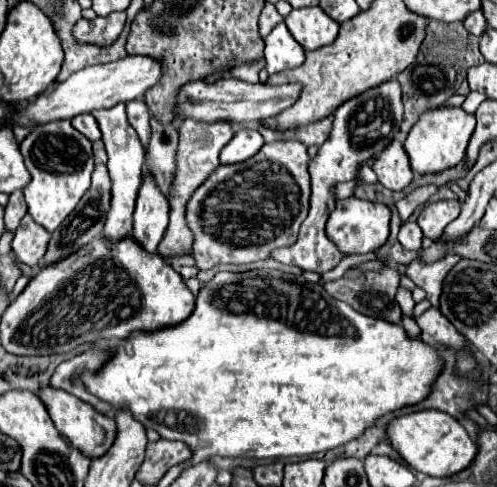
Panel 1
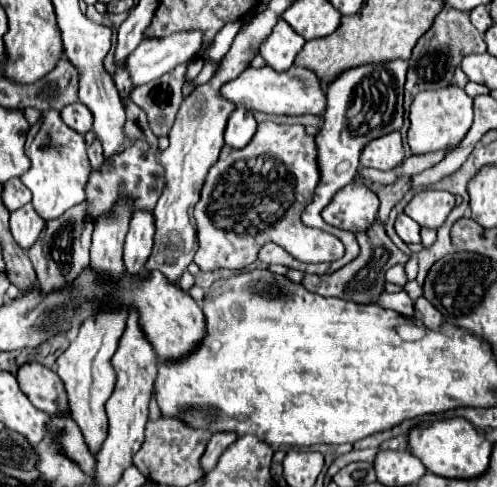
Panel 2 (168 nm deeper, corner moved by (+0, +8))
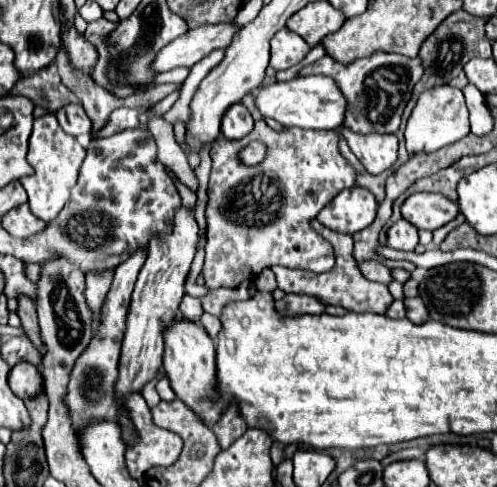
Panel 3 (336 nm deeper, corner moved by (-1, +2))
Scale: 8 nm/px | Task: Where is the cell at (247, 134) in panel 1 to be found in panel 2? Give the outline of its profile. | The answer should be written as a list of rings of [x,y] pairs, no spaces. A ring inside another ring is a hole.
[[[235,108],[229,116],[227,128],[225,128],[225,144],[231,148],[243,148],[251,142],[253,134],[255,134],[257,122],[253,118],[251,112],[247,112],[245,108]]]

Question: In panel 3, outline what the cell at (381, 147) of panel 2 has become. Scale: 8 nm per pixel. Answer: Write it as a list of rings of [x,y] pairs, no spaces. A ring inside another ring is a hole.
[[[342,130],[342,134],[348,140],[350,150],[370,174],[380,174],[392,168],[398,160],[398,138],[394,134],[360,136],[350,130]]]

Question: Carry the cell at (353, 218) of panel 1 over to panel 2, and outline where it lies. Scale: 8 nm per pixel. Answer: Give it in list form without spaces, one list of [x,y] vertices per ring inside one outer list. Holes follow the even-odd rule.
[[[351,182],[337,192],[337,196],[323,208],[321,216],[327,224],[343,230],[365,230],[375,222],[379,198],[361,182]]]

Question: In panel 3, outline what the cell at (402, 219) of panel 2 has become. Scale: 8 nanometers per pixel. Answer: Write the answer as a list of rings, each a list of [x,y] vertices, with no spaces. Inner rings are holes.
[[[400,218],[390,230],[388,230],[388,246],[396,250],[414,250],[418,246],[418,230]]]

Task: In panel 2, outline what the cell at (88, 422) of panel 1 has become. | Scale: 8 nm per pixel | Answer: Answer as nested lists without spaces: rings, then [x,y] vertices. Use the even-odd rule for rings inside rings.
[[[27,362],[23,368],[19,368],[17,382],[21,392],[25,392],[35,408],[47,412],[49,416],[69,412],[63,382],[51,368],[45,368],[37,362]]]

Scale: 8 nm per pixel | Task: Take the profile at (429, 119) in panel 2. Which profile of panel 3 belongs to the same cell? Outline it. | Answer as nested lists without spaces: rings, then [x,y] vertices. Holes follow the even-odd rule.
[[[436,86],[432,90],[426,90],[420,94],[408,124],[406,124],[406,150],[410,156],[416,154],[428,154],[436,152],[448,144],[458,142],[470,132],[470,122],[468,122],[468,108],[464,102],[464,94],[458,88],[452,86]]]

